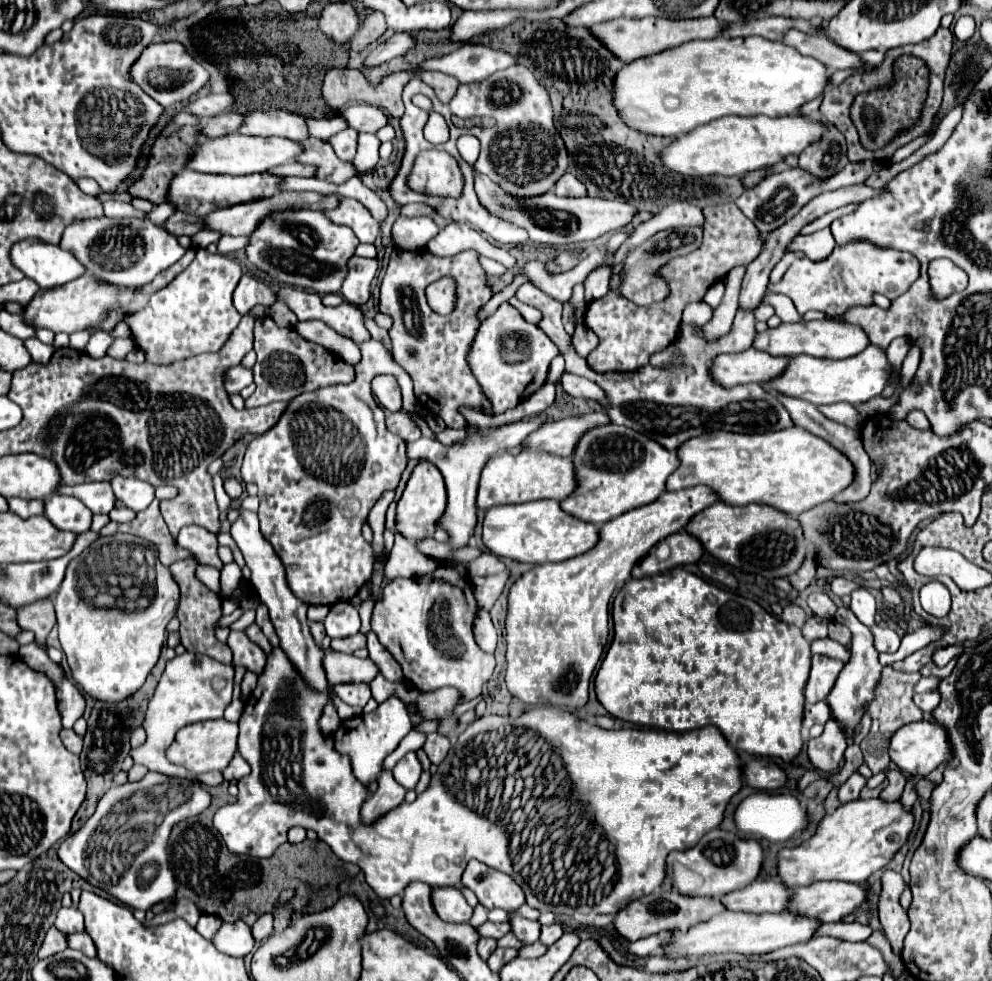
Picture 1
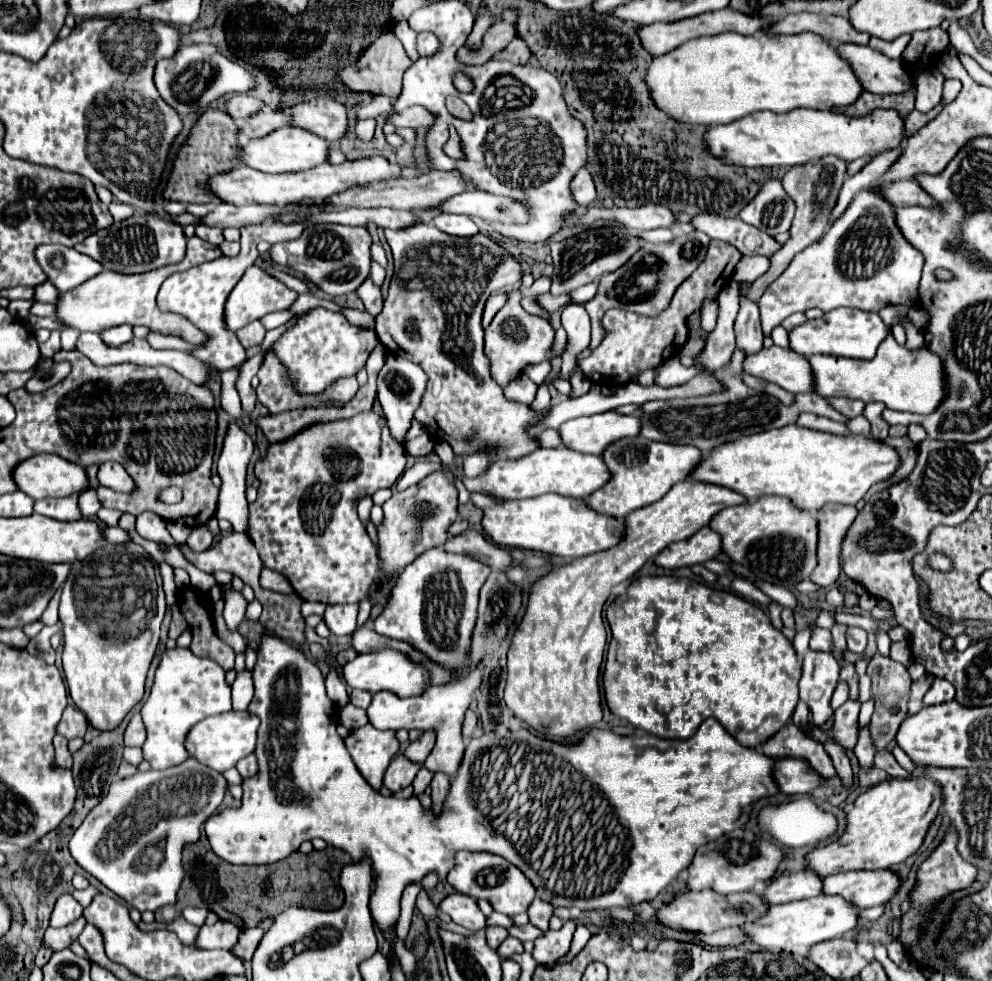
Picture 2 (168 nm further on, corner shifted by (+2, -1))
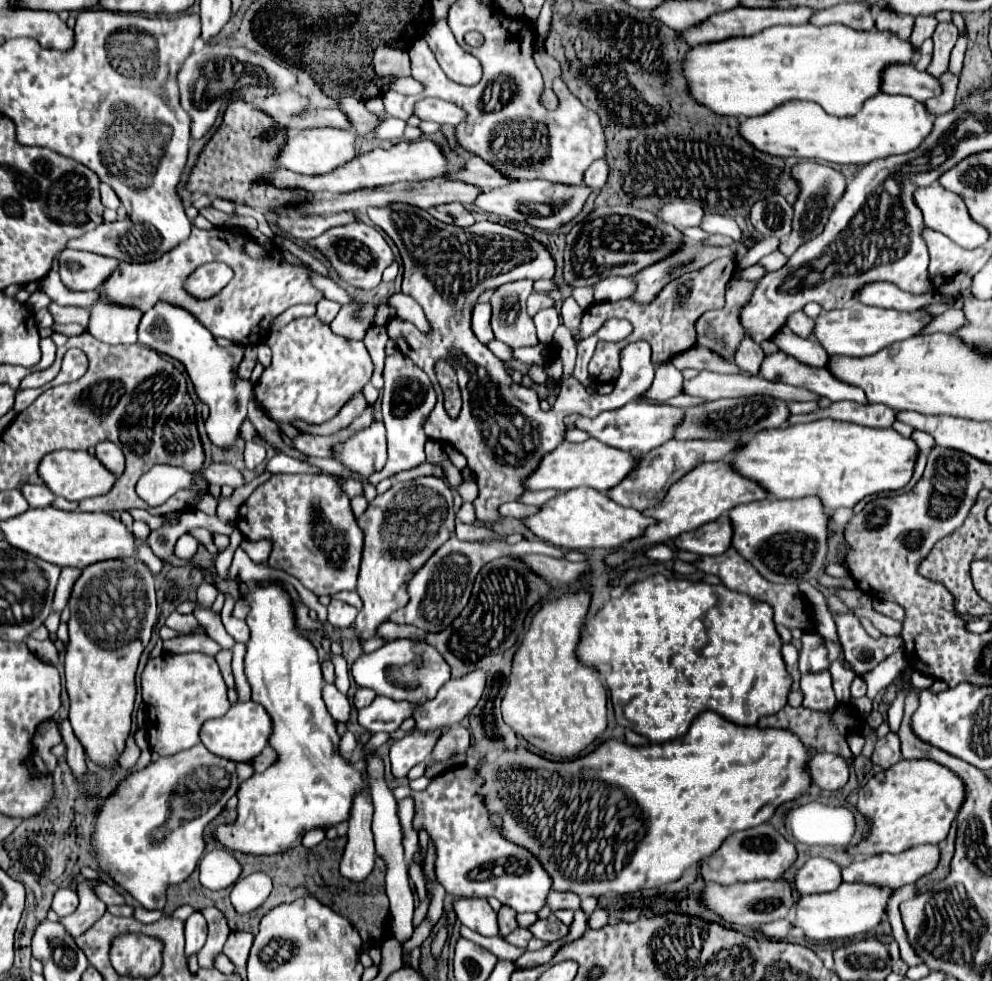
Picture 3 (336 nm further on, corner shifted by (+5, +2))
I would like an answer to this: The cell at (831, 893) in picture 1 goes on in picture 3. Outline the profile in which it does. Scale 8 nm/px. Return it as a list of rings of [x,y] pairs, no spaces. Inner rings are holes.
[[[915,846],[913,850],[905,850],[901,854],[877,854],[873,858],[855,860],[847,868],[841,870],[843,882],[861,882],[877,888],[891,888],[897,890],[905,884],[913,884],[923,874],[931,872],[939,862],[939,848],[937,846]]]

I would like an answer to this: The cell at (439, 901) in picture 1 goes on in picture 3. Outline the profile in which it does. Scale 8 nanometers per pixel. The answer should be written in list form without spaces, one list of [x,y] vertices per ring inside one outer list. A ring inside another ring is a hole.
[[[457,898],[453,902],[453,910],[461,924],[467,928],[483,934],[495,936],[497,934],[497,914],[491,910],[489,902],[483,898]]]

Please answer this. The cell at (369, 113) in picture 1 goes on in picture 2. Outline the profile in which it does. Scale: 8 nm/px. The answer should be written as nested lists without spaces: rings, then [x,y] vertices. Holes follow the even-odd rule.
[[[408,107],[402,113],[394,113],[392,125],[396,127],[430,127],[436,123],[436,115],[424,107]]]

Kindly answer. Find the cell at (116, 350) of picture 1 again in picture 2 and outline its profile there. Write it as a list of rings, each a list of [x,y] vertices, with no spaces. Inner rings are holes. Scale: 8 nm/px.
[[[118,325],[118,327],[112,327],[108,329],[108,337],[102,337],[106,341],[106,345],[112,345],[112,347],[118,347],[118,345],[124,345],[128,341],[134,339],[134,333],[132,333],[132,325]]]

